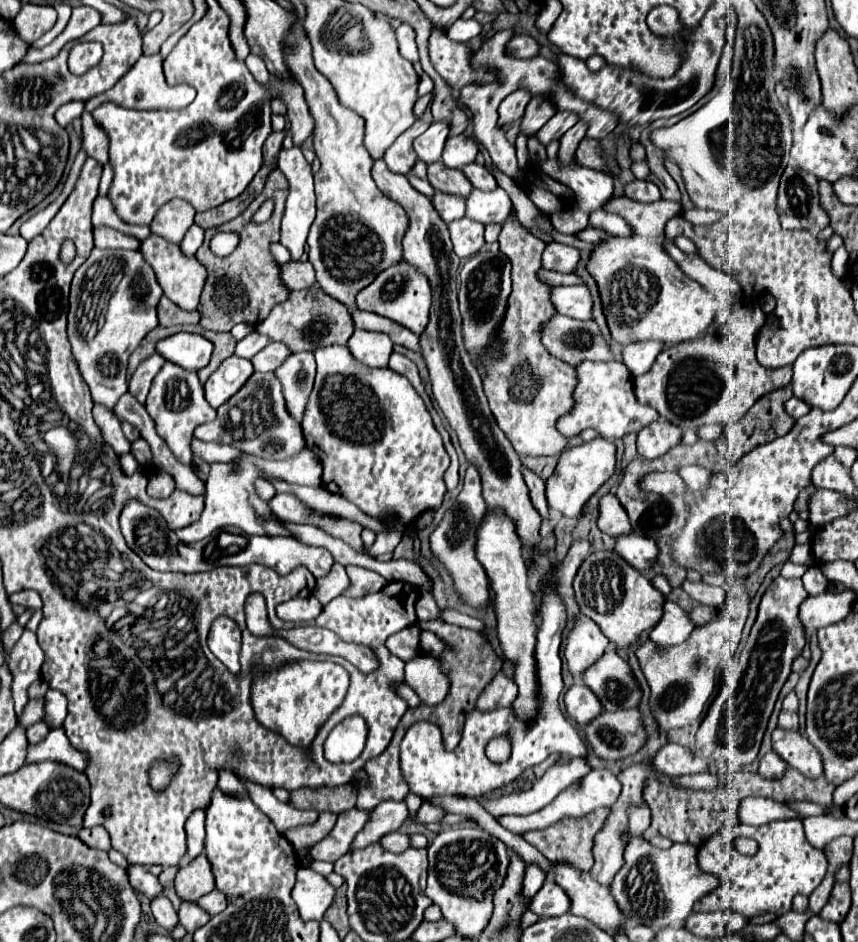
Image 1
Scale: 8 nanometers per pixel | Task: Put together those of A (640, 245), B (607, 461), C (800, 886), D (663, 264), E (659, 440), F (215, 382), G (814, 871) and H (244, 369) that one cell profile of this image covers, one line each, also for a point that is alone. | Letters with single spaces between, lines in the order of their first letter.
A D
B
C G
E
F H

